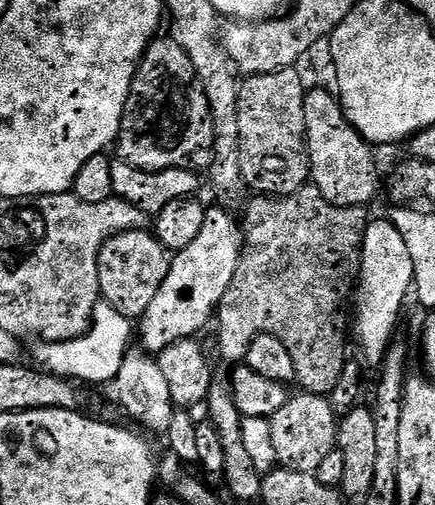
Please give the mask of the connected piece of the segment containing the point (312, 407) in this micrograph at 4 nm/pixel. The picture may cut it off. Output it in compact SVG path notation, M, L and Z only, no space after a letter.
M296 392L287 404L270 419L270 441L274 444L274 456L283 469L315 474L331 450L337 449L336 428L338 415L331 402L323 394Z

